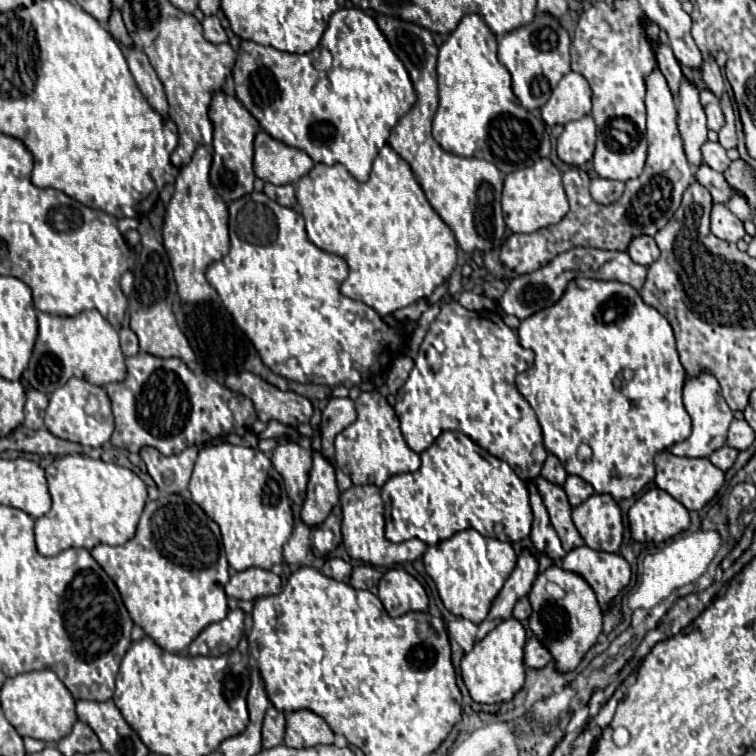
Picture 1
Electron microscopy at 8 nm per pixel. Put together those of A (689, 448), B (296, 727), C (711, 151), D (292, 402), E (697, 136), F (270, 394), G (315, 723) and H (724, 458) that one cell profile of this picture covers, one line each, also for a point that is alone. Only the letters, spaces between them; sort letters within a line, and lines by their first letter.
A
B G
C
D F
E
H

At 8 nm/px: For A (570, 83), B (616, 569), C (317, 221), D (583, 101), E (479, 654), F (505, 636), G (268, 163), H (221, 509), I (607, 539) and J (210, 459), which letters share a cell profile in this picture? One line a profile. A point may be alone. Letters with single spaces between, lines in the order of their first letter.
A D
B
C
E F
G
H J
I

